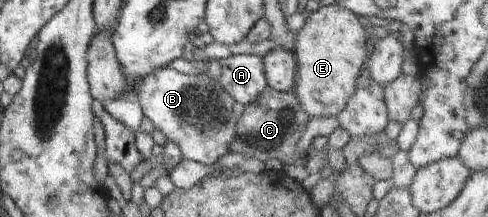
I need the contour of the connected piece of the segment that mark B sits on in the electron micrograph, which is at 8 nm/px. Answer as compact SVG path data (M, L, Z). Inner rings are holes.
M169 68L154 70L136 86L135 97L143 113L152 120L155 128L163 132L168 141L180 146L184 159L200 162L202 166L212 166L224 154L229 153L230 142L236 136L235 124L238 115L233 111L236 100L208 74L190 75Z

